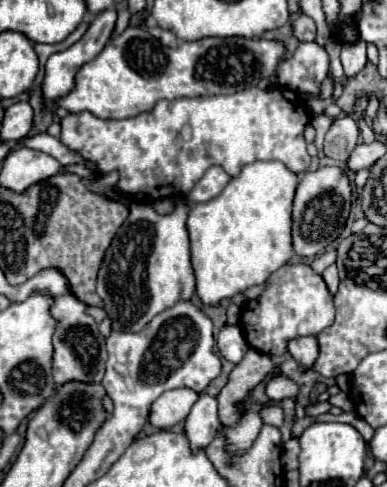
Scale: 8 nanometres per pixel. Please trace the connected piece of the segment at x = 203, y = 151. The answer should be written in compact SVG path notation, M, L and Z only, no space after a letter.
M276 86L268 90L250 88L228 96L200 96L200 98L178 98L160 100L152 112L144 112L136 118L126 120L102 120L90 112L68 114L62 118L60 142L72 152L84 158L84 164L100 176L116 170L120 174L118 190L132 198L146 202L162 198L164 194L186 196L192 186L202 178L210 166L222 166L232 178L240 174L246 164L256 160L278 160L294 174L304 172L310 166L310 154L306 152L304 126L310 122L306 102L300 94Z

